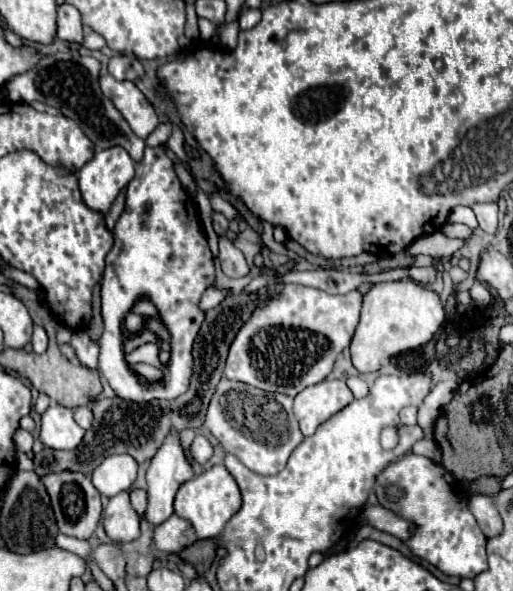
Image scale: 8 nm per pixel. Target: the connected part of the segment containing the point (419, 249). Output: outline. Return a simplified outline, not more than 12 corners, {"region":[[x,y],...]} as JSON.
{"region":[[444,233],[416,239],[406,251],[410,255],[450,257],[462,247],[462,239]]}

